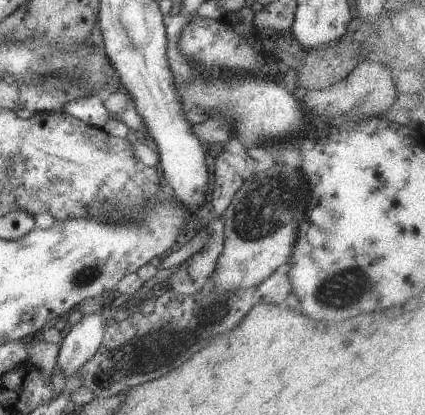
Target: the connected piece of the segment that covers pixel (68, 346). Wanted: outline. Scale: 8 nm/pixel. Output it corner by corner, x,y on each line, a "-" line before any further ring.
103,307
100,312
88,314
64,336
59,344
60,352
55,366
66,380
80,372
80,368
98,352
112,313
112,310

